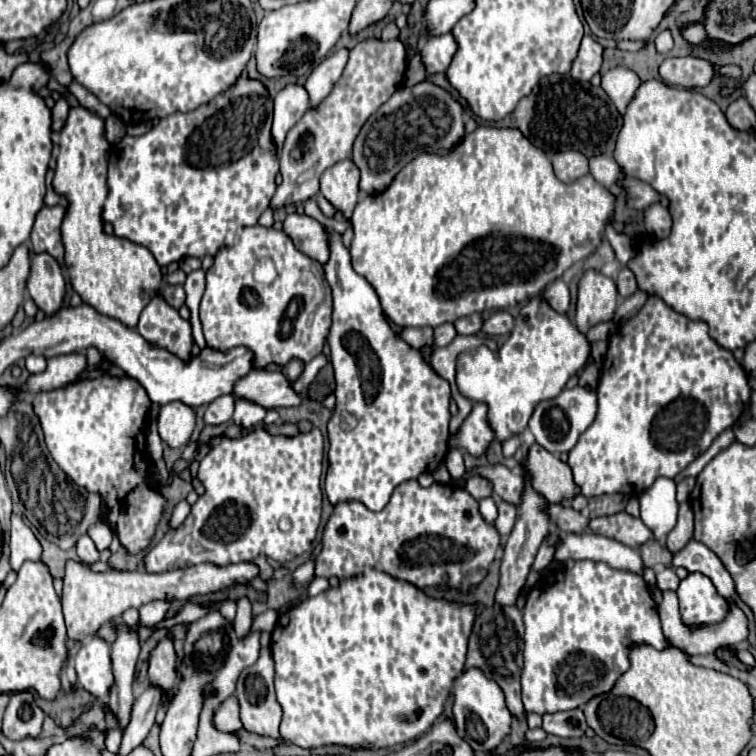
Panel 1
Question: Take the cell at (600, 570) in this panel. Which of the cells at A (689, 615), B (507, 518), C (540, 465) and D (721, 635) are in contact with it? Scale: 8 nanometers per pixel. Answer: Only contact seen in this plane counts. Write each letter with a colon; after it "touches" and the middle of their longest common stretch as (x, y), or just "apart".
A: apart
B: apart
C: apart
D: touches (661, 625)

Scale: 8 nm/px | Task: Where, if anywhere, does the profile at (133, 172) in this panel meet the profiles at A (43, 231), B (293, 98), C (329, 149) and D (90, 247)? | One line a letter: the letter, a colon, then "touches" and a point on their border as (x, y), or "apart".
A: apart
B: touches (270, 128)
C: touches (271, 196)
D: touches (107, 184)

